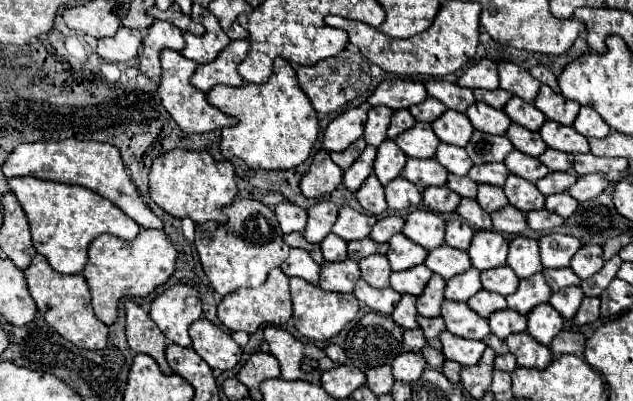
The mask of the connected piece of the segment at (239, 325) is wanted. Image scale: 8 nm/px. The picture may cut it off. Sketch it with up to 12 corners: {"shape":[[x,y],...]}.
{"shape":[[273,268],[259,288],[227,294],[217,310],[253,334],[291,318],[289,278]]}

